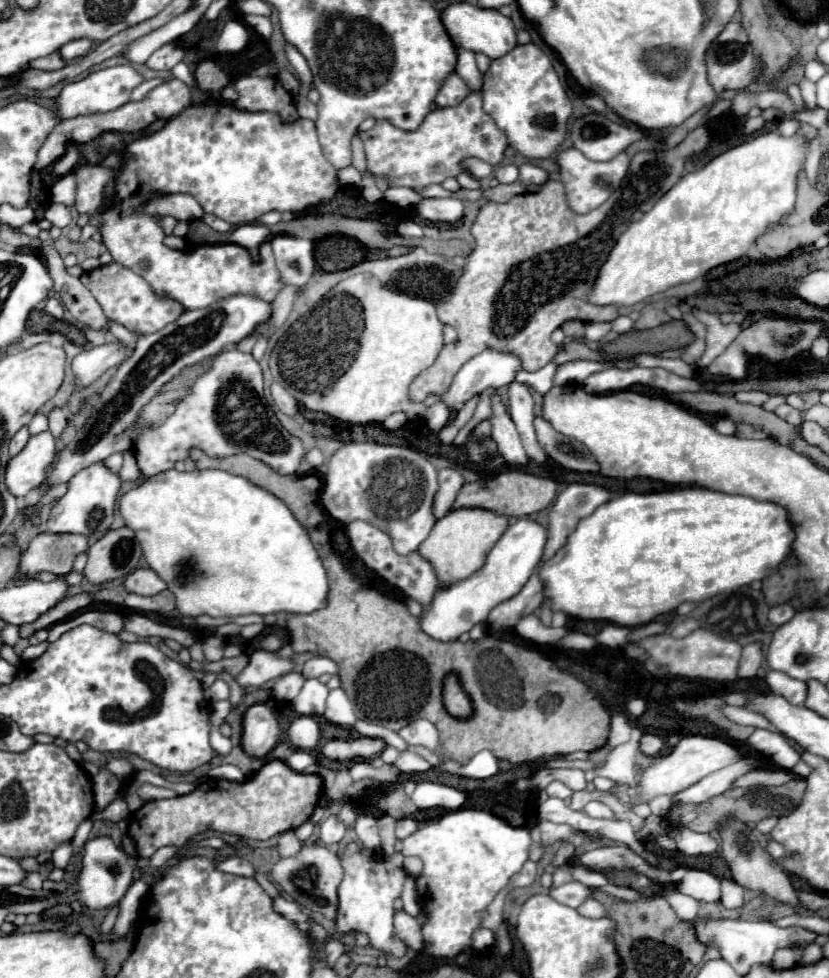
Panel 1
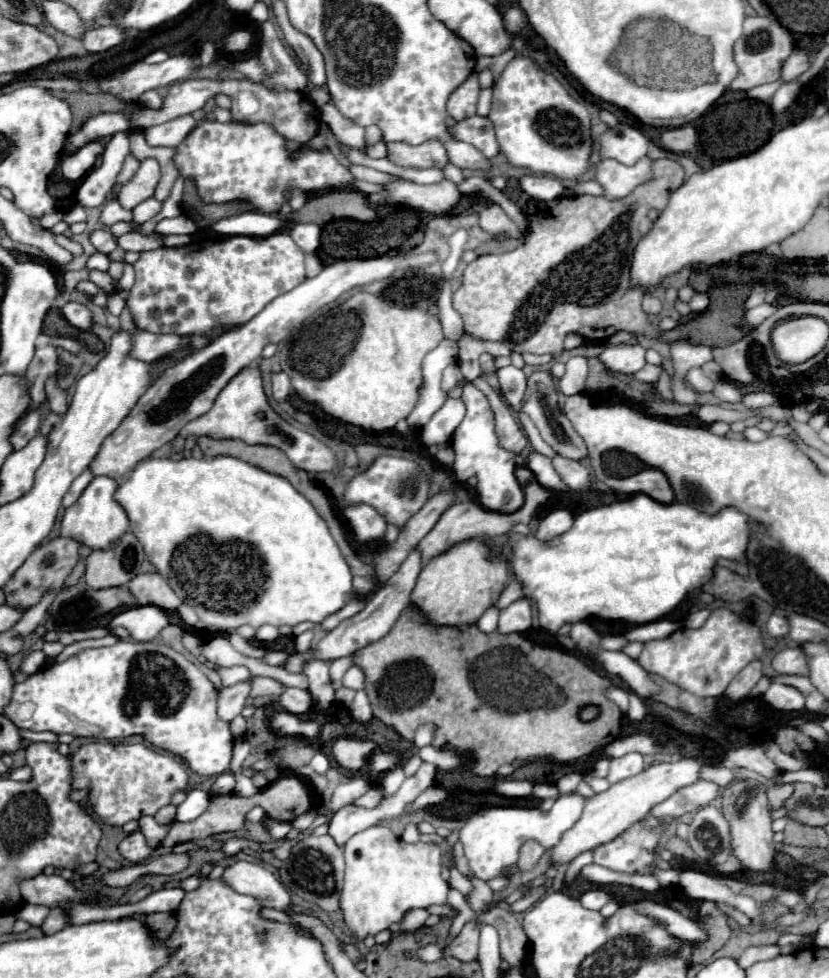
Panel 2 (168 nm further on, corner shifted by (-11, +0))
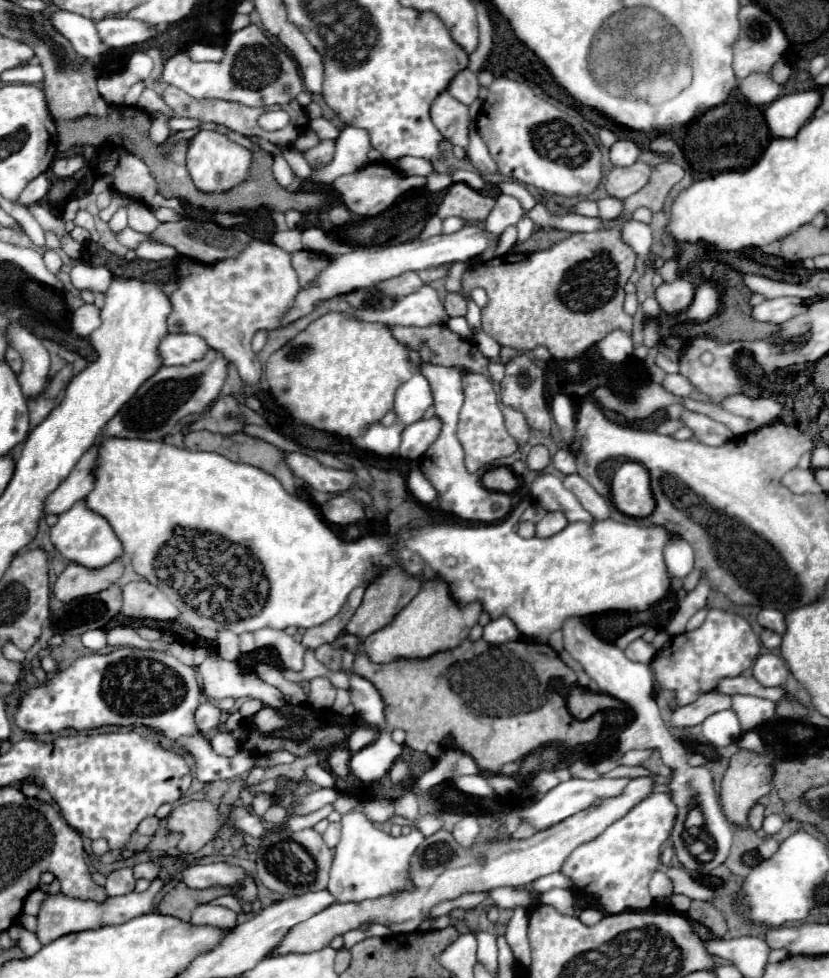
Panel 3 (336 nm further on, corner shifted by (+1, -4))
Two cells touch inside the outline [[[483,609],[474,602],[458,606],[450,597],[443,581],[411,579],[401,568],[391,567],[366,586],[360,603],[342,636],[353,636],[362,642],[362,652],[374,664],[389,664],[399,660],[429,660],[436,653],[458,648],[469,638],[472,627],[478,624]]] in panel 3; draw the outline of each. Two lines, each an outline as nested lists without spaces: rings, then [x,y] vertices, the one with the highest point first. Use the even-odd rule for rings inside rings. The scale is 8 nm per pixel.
[[[391,567],[387,569],[382,576],[378,577],[377,581],[366,586],[362,603],[360,603],[339,637],[353,636],[363,642],[372,633],[385,628],[386,625],[389,625],[394,620],[398,613],[401,613],[402,609],[406,608],[406,605],[410,604],[410,601],[420,591],[421,584],[421,579],[409,578],[402,572],[401,568]]]
[[[425,581],[410,604],[389,625],[366,637],[362,642],[362,652],[374,664],[389,664],[399,660],[429,660],[436,653],[458,648],[462,641],[469,638],[482,611],[478,602],[466,606],[454,603],[448,585],[443,581]]]

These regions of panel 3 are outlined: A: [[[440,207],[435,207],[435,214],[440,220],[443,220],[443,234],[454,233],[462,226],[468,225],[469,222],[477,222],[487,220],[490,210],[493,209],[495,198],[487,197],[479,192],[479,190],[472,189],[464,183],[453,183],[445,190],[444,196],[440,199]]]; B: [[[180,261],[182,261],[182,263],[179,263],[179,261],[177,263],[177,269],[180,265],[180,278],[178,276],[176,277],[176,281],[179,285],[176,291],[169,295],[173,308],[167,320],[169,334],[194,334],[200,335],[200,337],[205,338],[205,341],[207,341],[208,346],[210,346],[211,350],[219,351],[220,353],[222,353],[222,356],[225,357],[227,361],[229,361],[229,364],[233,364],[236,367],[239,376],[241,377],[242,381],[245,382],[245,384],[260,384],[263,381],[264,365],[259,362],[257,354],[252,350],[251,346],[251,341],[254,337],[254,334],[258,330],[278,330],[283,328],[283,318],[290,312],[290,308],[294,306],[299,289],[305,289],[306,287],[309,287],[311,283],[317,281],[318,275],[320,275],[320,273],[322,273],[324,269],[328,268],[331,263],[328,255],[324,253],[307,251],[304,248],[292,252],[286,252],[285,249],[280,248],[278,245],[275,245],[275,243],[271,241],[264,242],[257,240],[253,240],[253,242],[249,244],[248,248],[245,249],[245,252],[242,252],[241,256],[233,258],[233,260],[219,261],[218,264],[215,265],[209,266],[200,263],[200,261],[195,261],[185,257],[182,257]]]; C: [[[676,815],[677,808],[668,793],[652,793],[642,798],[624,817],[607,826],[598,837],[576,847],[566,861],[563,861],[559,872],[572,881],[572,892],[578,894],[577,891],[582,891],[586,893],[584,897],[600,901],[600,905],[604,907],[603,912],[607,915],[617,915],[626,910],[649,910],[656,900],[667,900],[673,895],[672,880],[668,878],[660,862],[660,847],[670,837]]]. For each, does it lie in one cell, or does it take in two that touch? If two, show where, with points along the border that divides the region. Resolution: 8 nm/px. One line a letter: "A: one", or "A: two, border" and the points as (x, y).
A: two, border (443, 220), (448, 216), (459, 215), (468, 222)
B: two, border (289, 252), (288, 259), (300, 288)
C: two, border (661, 869), (651, 877), (648, 883), (649, 893), (657, 899)

